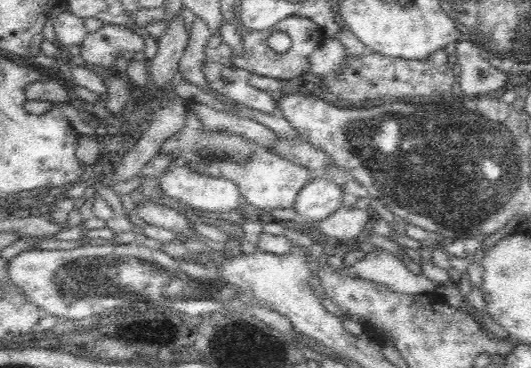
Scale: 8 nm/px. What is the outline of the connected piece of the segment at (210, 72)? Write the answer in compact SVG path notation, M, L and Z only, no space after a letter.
M205 62L202 65L202 72L208 86L219 95L263 113L273 114L278 111L276 100L270 93L259 90L241 79L235 70L219 62Z

